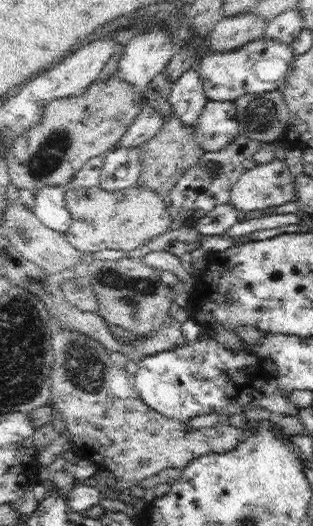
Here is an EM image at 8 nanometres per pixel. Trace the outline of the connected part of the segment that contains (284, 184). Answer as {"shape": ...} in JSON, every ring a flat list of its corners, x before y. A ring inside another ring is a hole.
{"shape":[[274,158,272,162,257,164,254,168,245,170,231,190,230,201,240,212,282,206,287,202,292,202,292,197,296,193,294,181,295,177,290,173,284,160,279,161]]}

